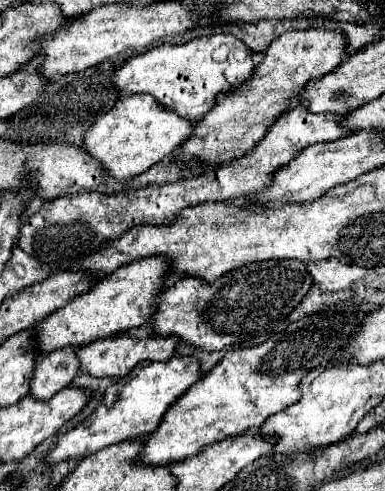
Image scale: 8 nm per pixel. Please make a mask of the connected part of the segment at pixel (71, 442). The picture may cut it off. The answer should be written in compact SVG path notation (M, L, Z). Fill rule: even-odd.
M189 356L171 358L167 362L143 362L135 366L127 376L115 380L107 388L101 404L91 416L87 416L83 422L79 422L75 428L65 432L57 440L55 448L47 452L47 462L51 462L53 466L73 456L83 460L101 448L127 440L137 440L139 436L151 434L159 426L167 408L175 402L175 398L181 396L199 378L201 378L199 362Z

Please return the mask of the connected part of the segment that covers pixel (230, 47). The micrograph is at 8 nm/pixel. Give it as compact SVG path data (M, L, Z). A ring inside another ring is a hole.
M217 34L217 36L203 36L195 38L187 44L161 44L157 48L151 48L143 54L135 54L129 60L125 60L121 66L113 70L113 86L117 90L125 90L125 94L151 94L161 106L177 112L179 116L187 120L199 120L203 114L211 110L215 104L215 96L219 92L233 90L253 74L253 60L251 50L233 34Z

